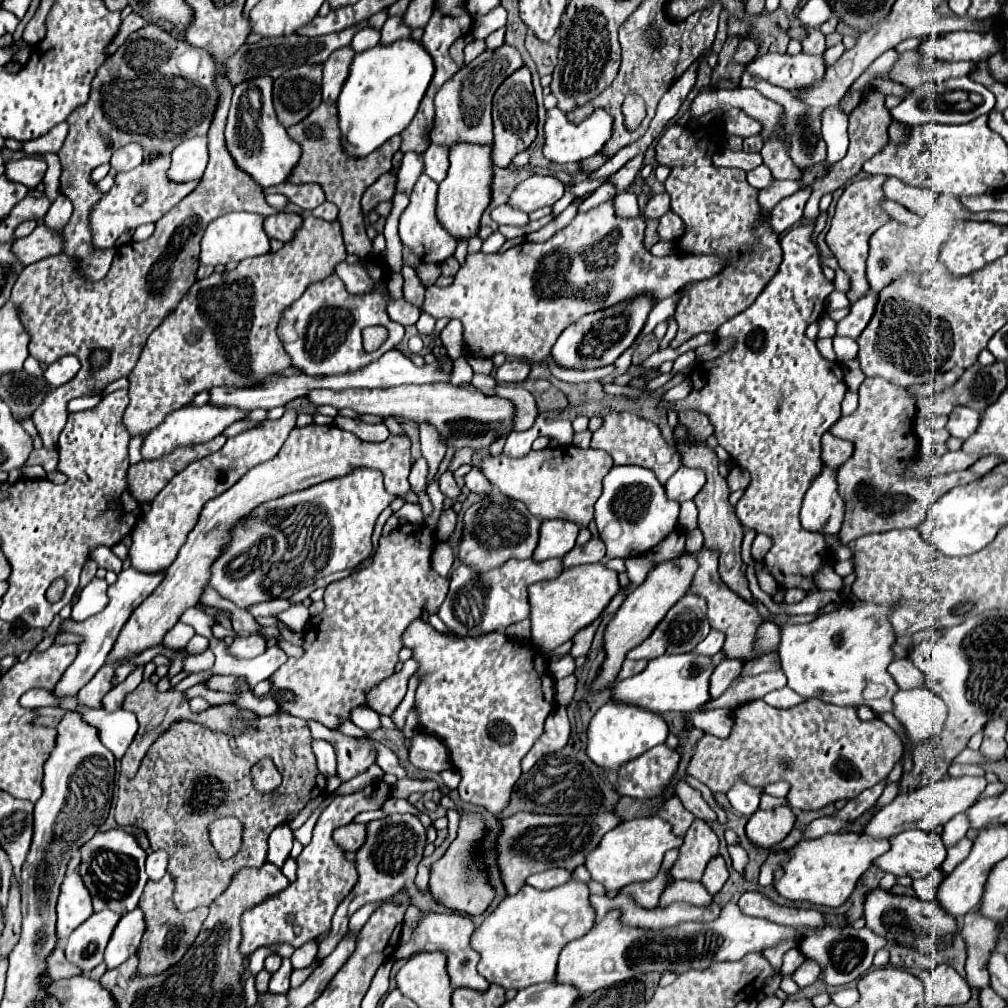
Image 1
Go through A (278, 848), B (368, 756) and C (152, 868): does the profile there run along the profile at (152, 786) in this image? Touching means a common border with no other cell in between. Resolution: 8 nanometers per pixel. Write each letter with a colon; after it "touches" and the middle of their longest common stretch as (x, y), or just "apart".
A: touches (269, 835)
B: touches (309, 729)
C: touches (167, 857)

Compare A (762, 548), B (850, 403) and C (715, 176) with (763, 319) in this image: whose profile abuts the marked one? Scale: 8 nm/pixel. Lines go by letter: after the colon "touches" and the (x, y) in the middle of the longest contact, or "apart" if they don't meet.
A: touches (771, 540)
B: touches (841, 401)
C: touches (760, 292)

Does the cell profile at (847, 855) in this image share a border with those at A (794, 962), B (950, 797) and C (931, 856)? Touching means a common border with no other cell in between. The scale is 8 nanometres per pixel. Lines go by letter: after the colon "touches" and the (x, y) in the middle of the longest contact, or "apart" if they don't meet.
A: apart
B: touches (874, 837)
C: touches (882, 854)

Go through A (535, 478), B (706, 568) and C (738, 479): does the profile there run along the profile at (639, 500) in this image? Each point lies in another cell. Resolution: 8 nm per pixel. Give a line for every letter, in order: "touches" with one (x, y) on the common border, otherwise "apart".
A: touches (600, 492)
B: apart
C: apart

